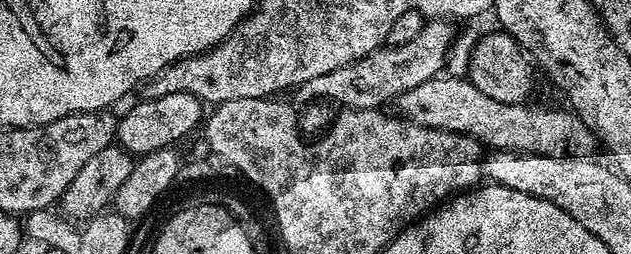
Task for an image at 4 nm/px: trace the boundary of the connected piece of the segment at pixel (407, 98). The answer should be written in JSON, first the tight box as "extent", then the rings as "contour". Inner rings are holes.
{"extent":[397,74,597,156],"contour":[[[440,74],[421,83],[397,99],[398,115],[426,128],[460,132],[491,150],[532,152],[538,156],[587,154],[597,137],[574,112],[563,108],[531,108],[530,103],[496,102],[461,76]]]}

